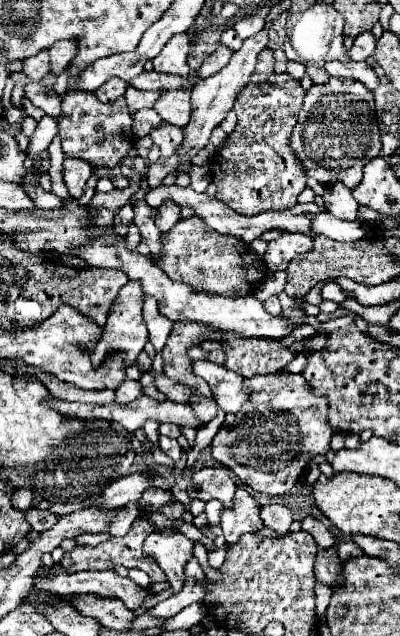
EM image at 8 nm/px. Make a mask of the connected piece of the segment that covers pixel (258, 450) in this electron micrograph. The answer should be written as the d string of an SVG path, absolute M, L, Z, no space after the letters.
M287 371L253 375L245 379L243 385L249 389L249 401L237 413L227 413L223 427L219 429L219 433L211 443L213 459L223 467L231 469L253 491L265 495L289 493L291 487L299 481L307 463L317 455L329 453L329 441L333 429L327 421L327 399L317 397L311 391L311 387L307 387L307 381L301 379L301 375L293 375Z

